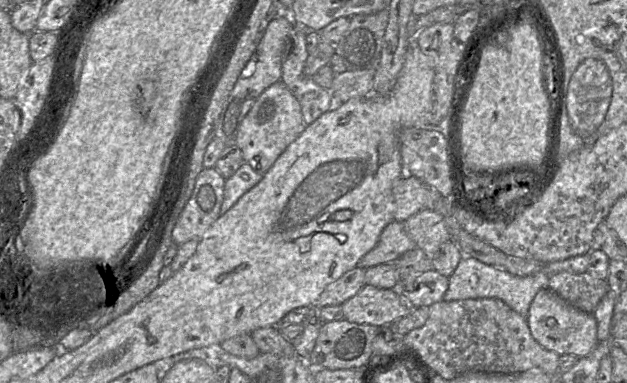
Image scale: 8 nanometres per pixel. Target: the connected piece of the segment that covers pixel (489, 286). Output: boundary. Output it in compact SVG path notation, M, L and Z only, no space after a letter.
M589 253L567 258L561 261L546 263L543 268L525 277L515 276L503 269L487 265L473 257L462 257L457 268L449 277L449 286L443 296L444 301L463 299L495 298L503 301L512 310L526 318L531 302L537 292L548 288L551 276L560 272L581 274L587 272Z

